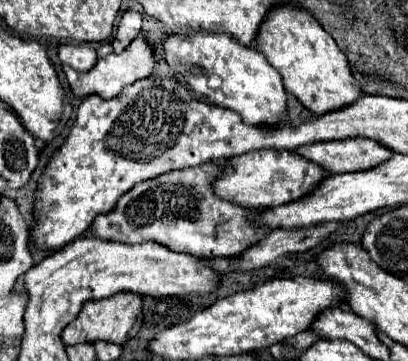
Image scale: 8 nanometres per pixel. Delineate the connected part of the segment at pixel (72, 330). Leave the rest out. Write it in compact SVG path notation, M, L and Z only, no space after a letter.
M116 293L102 301L88 301L84 303L80 315L62 331L64 345L78 345L78 343L92 343L96 339L110 341L110 343L126 343L130 333L134 331L134 323L138 325L142 319L142 299L136 293Z

